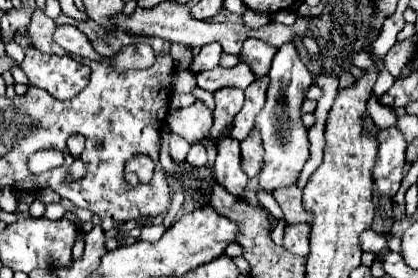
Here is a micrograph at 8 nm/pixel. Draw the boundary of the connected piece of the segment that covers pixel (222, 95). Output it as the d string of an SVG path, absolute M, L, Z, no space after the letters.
M223 87L213 93L215 97L215 109L213 109L213 127L207 135L207 139L221 139L221 133L227 125L231 125L233 117L239 113L245 95L237 87Z

